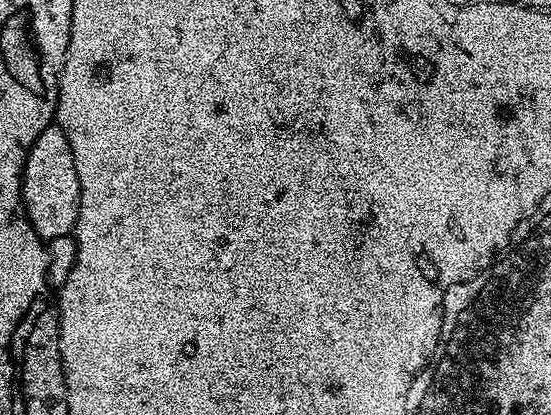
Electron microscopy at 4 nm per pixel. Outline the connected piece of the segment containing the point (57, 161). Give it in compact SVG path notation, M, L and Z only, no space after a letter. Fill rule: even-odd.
M52 123L34 141L23 168L22 195L31 226L44 241L67 238L74 232L80 211L80 180L77 179L72 149L62 128Z

